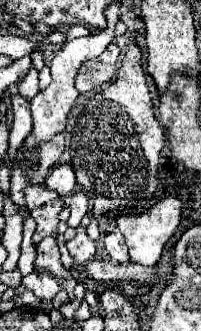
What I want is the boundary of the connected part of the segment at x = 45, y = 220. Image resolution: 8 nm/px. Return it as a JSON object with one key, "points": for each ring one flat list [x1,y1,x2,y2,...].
{"points":[[56,198,36,210,30,212,30,216,36,220,36,232,32,236,32,242,34,244,40,244,42,238,46,236,56,236,58,234,58,214,62,212,64,208,64,200,62,198]]}

